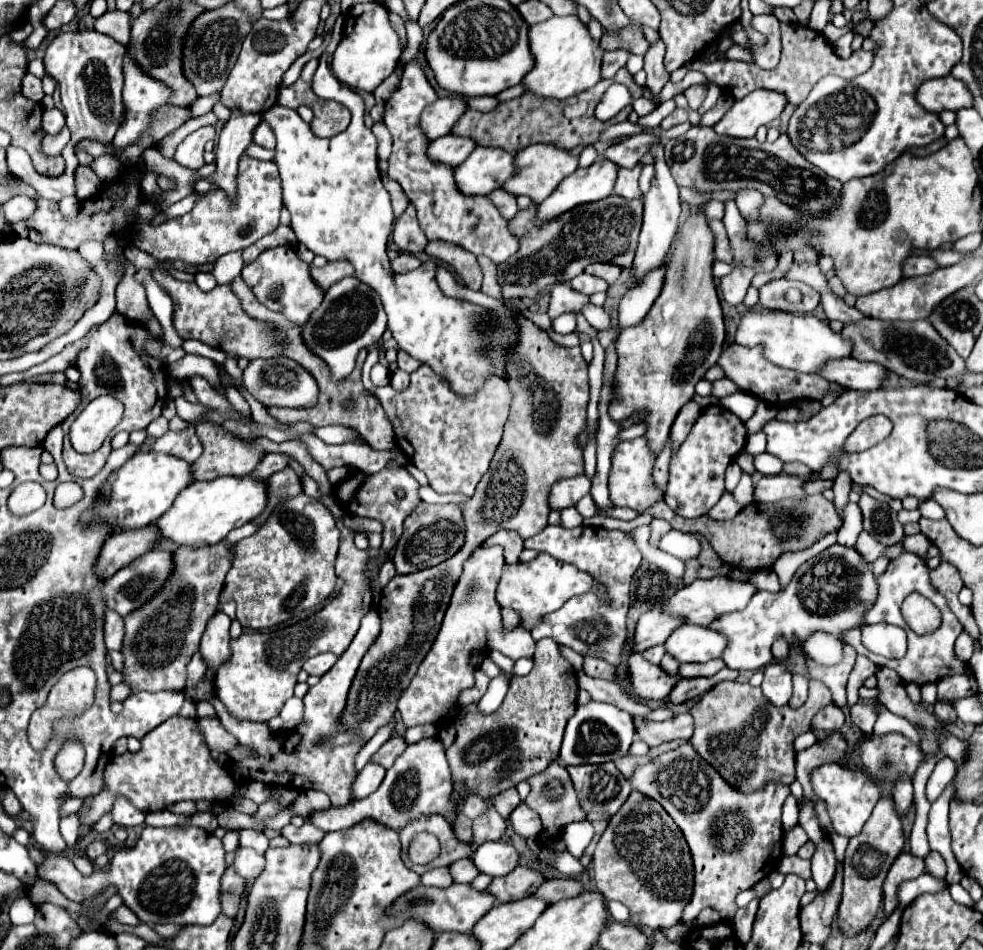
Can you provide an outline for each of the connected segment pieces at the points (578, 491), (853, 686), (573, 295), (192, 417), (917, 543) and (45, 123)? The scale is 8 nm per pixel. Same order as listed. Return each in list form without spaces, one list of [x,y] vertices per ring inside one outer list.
[[[586,475],[572,477],[572,479],[562,479],[552,487],[550,507],[552,509],[572,507],[588,493],[590,493],[590,479]]]
[[[858,655],[858,657],[856,657],[856,665],[854,665],[854,669],[852,669],[852,673],[849,675],[846,688],[847,705],[849,707],[857,704],[860,698],[858,690],[862,687],[862,683],[864,683],[870,675],[874,675],[874,673],[876,673],[876,665],[874,665],[868,657]]]
[[[558,283],[554,285],[554,289],[550,291],[550,305],[548,305],[548,315],[550,319],[572,311],[572,313],[580,313],[582,307],[586,307],[590,303],[590,297],[584,293],[574,291],[572,287],[568,287],[566,283]]]
[[[176,397],[172,399],[174,405],[176,405],[176,411],[178,411],[178,417],[184,419],[184,421],[198,421],[204,417],[204,413],[208,411],[204,405],[192,405],[188,403],[184,397]]]
[[[922,533],[908,535],[908,537],[904,539],[904,547],[906,547],[910,553],[916,553],[916,555],[920,555],[920,557],[926,555],[926,551],[928,551],[930,545],[932,545],[932,543],[930,543]]]
[[[56,107],[46,111],[42,117],[42,127],[46,129],[48,135],[58,135],[66,127],[66,119],[64,119],[62,111],[58,111]]]

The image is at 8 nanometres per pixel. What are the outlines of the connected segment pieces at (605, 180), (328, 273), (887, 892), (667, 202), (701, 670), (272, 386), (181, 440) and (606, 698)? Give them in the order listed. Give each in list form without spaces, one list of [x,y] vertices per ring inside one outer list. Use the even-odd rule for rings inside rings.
[[[610,159],[596,161],[586,169],[578,167],[546,201],[538,205],[538,221],[554,219],[554,215],[562,215],[574,205],[592,203],[612,195],[618,169],[620,167]]]
[[[328,261],[324,267],[312,267],[310,269],[312,279],[326,291],[330,285],[340,281],[342,277],[354,275],[354,267],[350,261]]]
[[[900,853],[894,865],[888,871],[888,877],[884,881],[884,917],[888,919],[892,911],[898,907],[898,887],[908,881],[916,879],[924,873],[924,859],[914,857],[910,853]]]
[[[662,145],[652,149],[654,155],[654,169],[656,175],[652,179],[652,187],[648,193],[644,193],[642,201],[644,201],[644,223],[642,223],[642,231],[640,231],[640,241],[638,241],[638,249],[636,249],[636,259],[634,259],[634,279],[630,283],[634,283],[640,275],[644,275],[650,269],[660,267],[666,257],[668,251],[672,247],[676,229],[678,229],[678,217],[680,217],[680,195],[678,195],[678,185],[674,183],[670,169],[664,161],[664,153],[662,153]]]
[[[722,659],[710,661],[710,663],[682,663],[680,675],[682,677],[710,677],[710,675],[716,675],[722,667],[726,667]]]
[[[280,355],[272,359],[252,359],[248,367],[242,371],[242,379],[234,381],[224,369],[220,369],[220,377],[228,381],[232,387],[248,391],[256,401],[264,407],[290,407],[290,409],[310,409],[318,403],[318,383],[316,379],[296,361]]]
[[[190,423],[182,431],[168,431],[166,435],[158,437],[152,449],[162,451],[162,453],[170,453],[174,457],[182,457],[188,463],[194,463],[202,455],[202,443],[196,435],[194,423]]]
[[[578,671],[578,685],[580,685],[580,689],[586,689],[592,695],[594,701],[612,703],[618,709],[624,709],[626,713],[630,713],[632,717],[646,717],[648,713],[652,713],[652,709],[646,703],[642,703],[640,699],[636,699],[632,693],[624,691],[614,681],[592,679],[584,671]]]

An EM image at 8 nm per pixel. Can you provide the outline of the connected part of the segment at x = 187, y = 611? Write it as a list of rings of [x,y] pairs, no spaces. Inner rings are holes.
[[[220,541],[218,545],[196,545],[196,547],[178,547],[174,551],[174,573],[172,579],[162,587],[162,593],[150,601],[150,605],[144,605],[138,609],[138,613],[130,613],[130,617],[124,617],[126,623],[126,637],[124,637],[124,681],[132,685],[132,693],[136,691],[162,691],[162,689],[176,689],[182,691],[186,683],[186,663],[190,657],[198,651],[202,633],[206,629],[206,623],[216,613],[218,597],[224,587],[224,577],[230,571],[232,557],[234,557],[234,545]]]

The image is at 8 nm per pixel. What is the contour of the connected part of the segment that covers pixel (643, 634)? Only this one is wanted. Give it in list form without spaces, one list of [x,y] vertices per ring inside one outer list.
[[[654,607],[646,611],[636,625],[634,633],[634,651],[646,651],[654,645],[662,645],[674,629],[682,625],[682,617],[666,613],[662,607]]]

